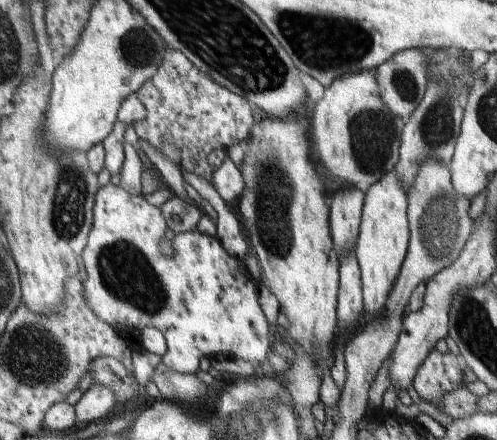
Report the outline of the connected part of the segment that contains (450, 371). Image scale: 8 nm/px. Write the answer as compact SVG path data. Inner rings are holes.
M432 351L418 370L414 378L414 391L417 399L423 398L434 408L443 408L443 398L446 393L455 391L462 384L462 370L458 358L450 352Z

